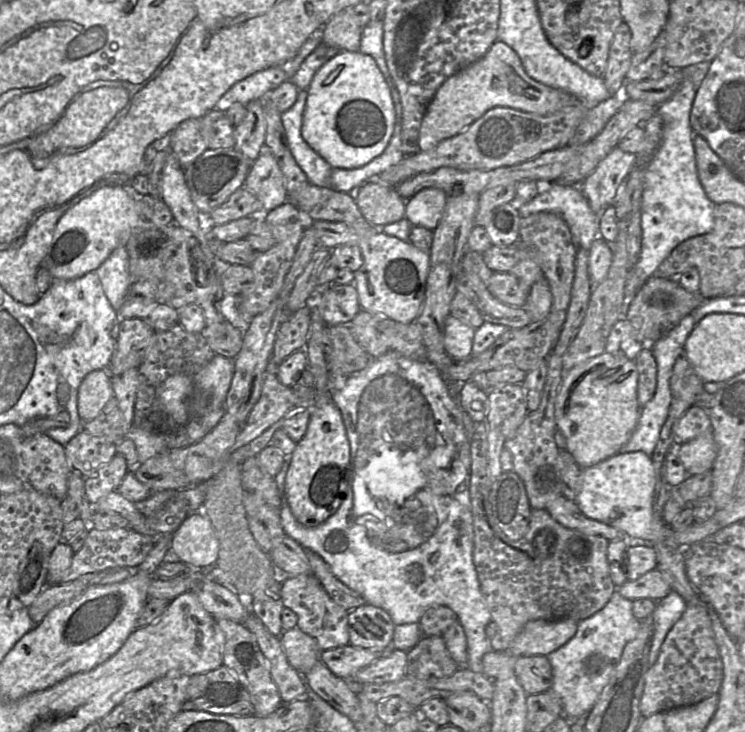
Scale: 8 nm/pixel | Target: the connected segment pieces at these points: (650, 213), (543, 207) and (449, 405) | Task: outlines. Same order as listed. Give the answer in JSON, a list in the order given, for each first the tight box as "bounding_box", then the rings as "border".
[{"bounding_box":[626,74,715,303],"border":[[[685,74],[678,90],[657,106],[663,120],[663,139],[644,171],[642,199],[642,246],[638,260],[629,272],[626,300],[631,303],[644,282],[656,274],[659,265],[682,242],[704,235],[714,228],[715,204],[706,195],[699,180],[694,148],[694,130],[690,123],[692,105],[700,85],[695,87]]]},{"bounding_box":[518,183,601,249],"border":[[[544,183],[543,190],[518,210],[525,218],[538,212],[559,215],[569,226],[578,249],[589,249],[594,240],[601,238],[599,214],[590,208],[578,185]]]},{"bounding_box":[280,351,492,673],"border":[[[389,351],[371,360],[370,365],[343,381],[333,392],[333,401],[341,412],[347,438],[350,444],[352,481],[347,483],[347,492],[337,511],[315,527],[305,527],[293,516],[282,495],[280,509],[281,527],[286,535],[297,541],[305,550],[317,553],[327,563],[333,575],[347,587],[364,598],[367,604],[384,609],[395,624],[392,639],[393,649],[408,652],[423,637],[419,620],[430,607],[445,605],[451,608],[461,623],[467,640],[467,667],[476,673],[483,673],[483,656],[491,650],[490,639],[485,634],[486,626],[492,617],[481,590],[478,574],[473,563],[474,529],[470,499],[471,479],[471,437],[463,423],[461,410],[451,392],[449,383],[437,366],[429,360],[417,361],[406,358],[397,352]]]}]

